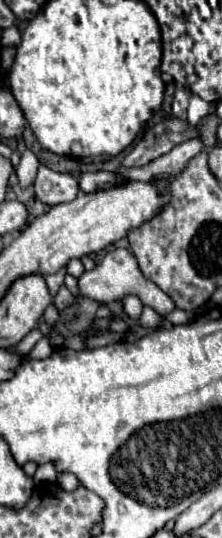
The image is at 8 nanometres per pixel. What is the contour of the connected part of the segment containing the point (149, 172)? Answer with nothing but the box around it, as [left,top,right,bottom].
[117,138,205,182]

